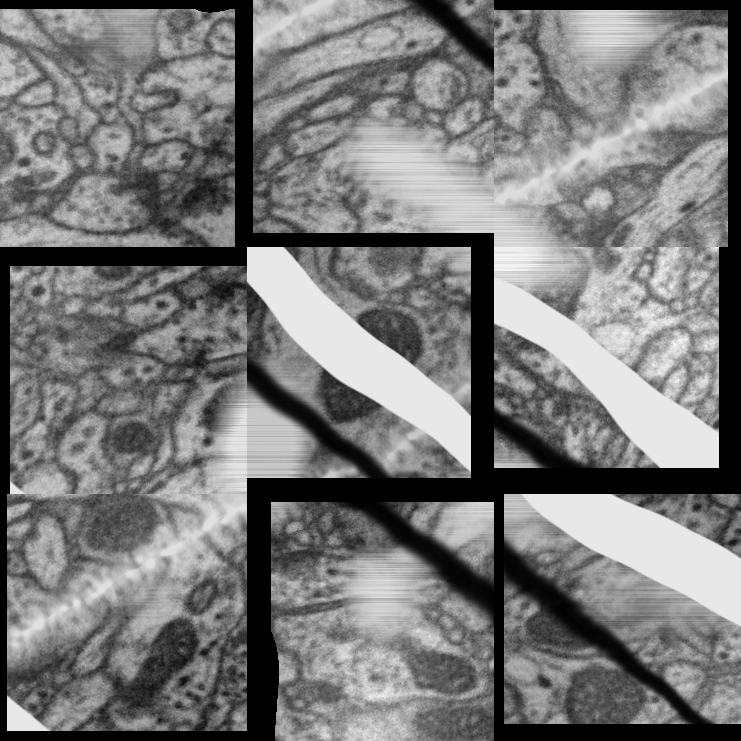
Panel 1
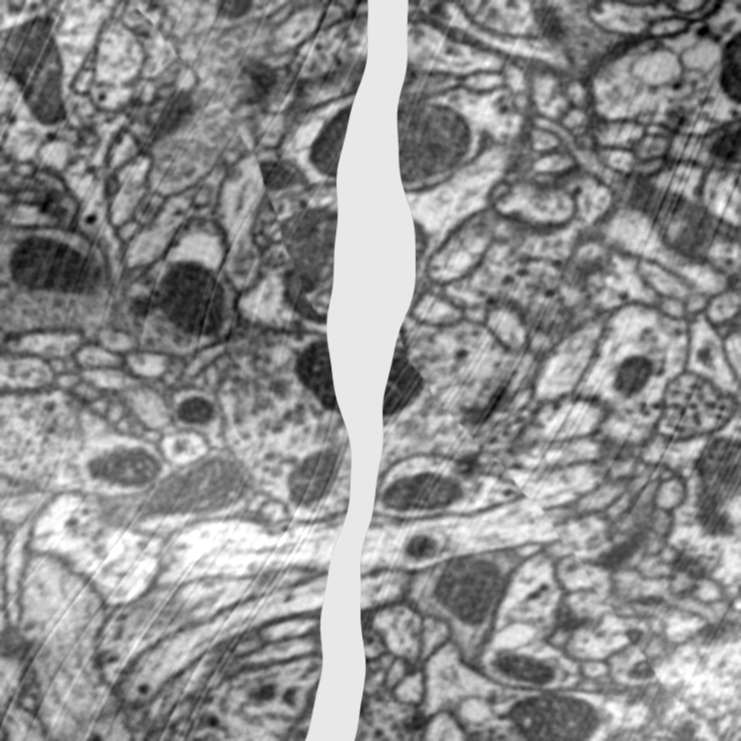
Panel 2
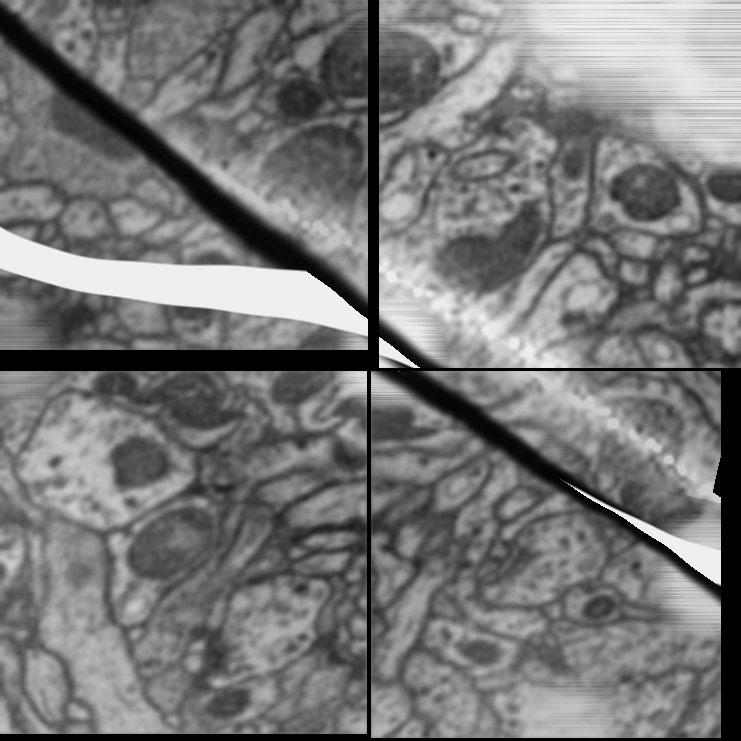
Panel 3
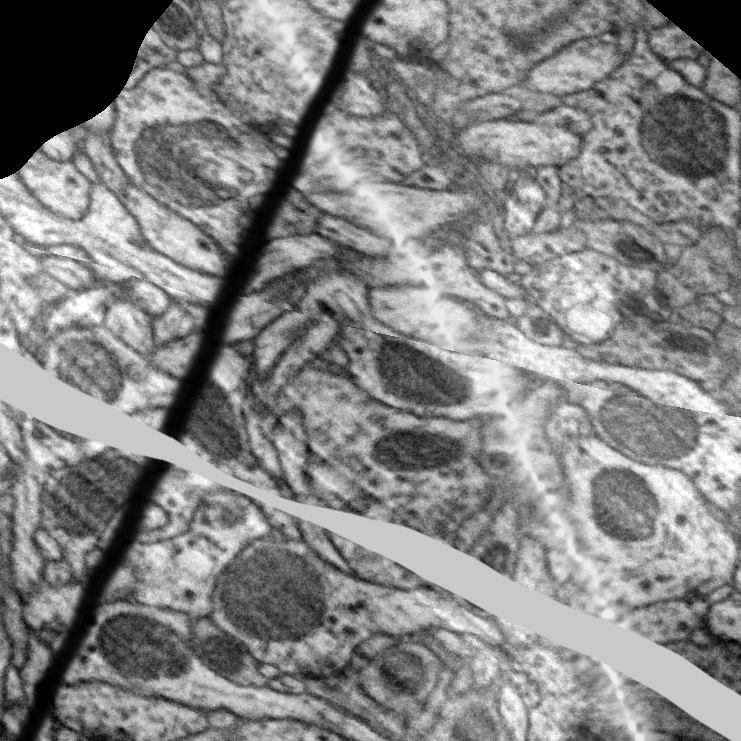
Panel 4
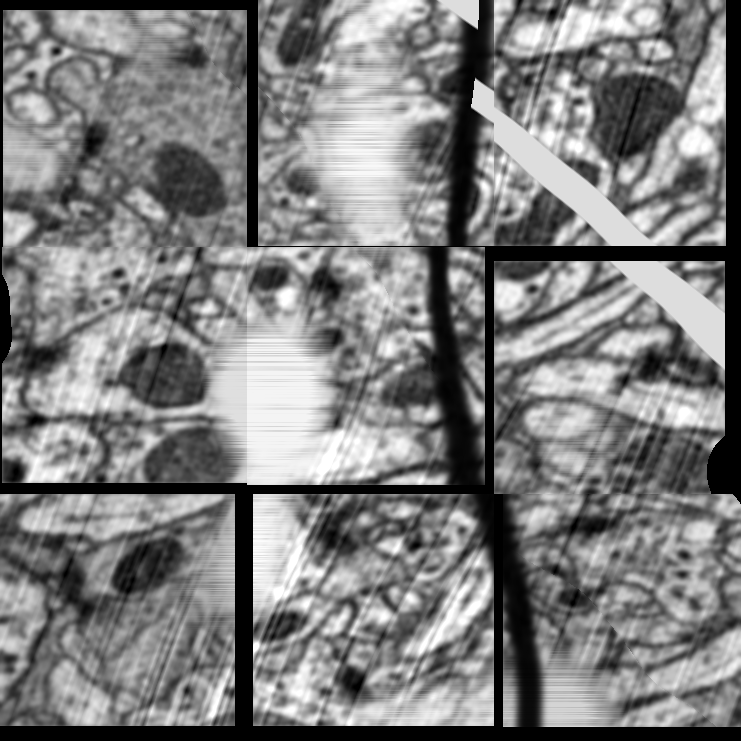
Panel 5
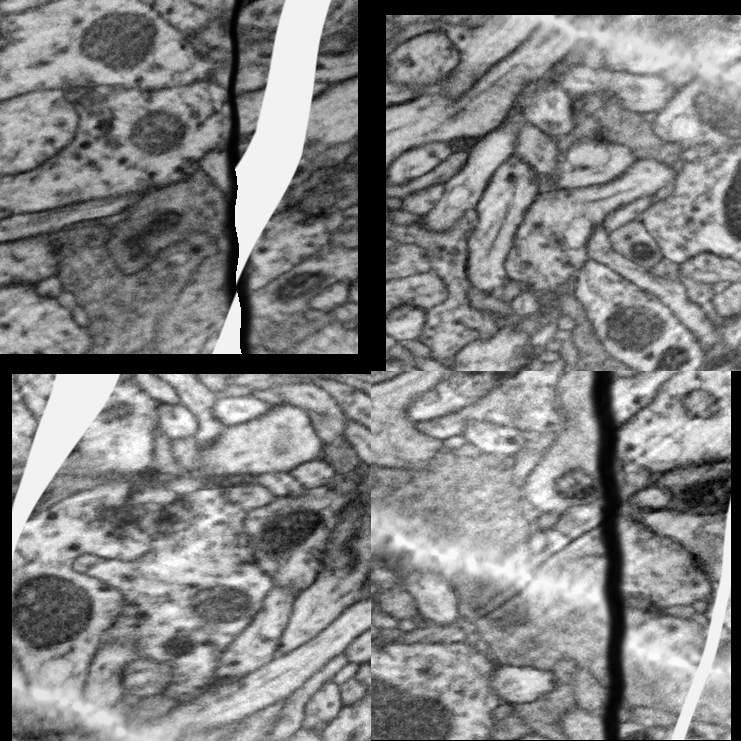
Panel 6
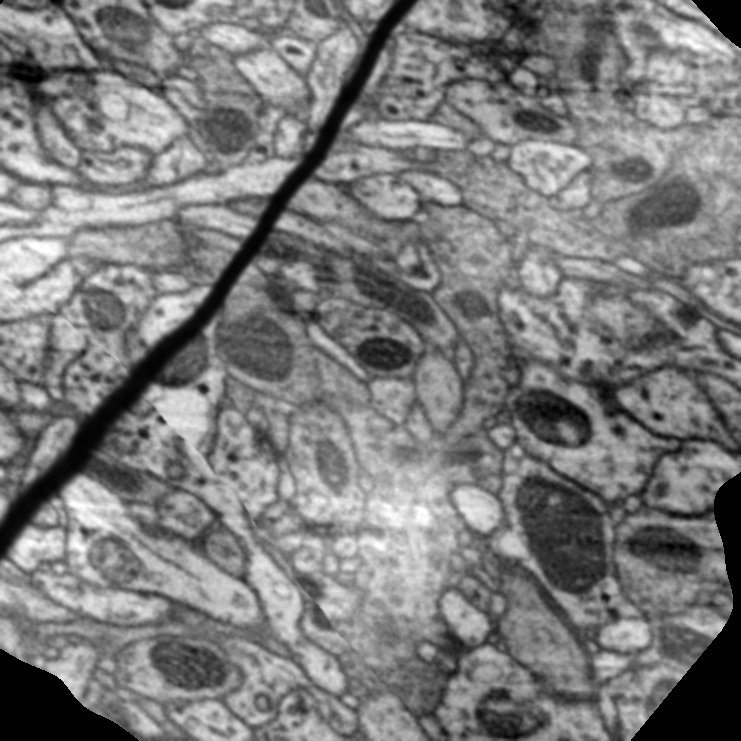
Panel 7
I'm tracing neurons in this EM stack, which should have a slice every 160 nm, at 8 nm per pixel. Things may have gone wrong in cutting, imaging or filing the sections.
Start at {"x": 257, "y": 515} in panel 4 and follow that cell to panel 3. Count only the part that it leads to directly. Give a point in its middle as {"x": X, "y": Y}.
{"x": 399, "y": 203}

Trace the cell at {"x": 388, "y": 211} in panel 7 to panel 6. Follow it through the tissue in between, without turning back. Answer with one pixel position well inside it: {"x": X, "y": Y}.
{"x": 417, "y": 162}

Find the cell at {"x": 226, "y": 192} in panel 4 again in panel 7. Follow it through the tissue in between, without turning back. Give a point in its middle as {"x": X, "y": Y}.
{"x": 116, "y": 23}

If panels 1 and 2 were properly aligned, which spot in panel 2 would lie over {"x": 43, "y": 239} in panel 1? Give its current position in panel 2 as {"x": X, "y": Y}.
{"x": 494, "y": 231}

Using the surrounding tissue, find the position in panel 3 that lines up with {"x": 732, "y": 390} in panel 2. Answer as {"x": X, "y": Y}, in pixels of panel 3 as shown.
{"x": 656, "y": 353}

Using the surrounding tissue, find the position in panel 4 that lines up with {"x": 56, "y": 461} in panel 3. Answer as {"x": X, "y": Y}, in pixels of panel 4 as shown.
{"x": 687, "y": 563}

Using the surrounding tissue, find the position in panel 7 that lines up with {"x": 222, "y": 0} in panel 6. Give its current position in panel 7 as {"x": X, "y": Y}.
{"x": 438, "y": 371}

